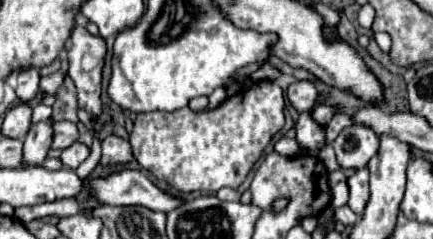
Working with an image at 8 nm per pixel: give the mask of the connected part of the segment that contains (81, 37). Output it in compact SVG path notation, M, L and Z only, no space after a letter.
M75 24L71 30L69 76L77 86L79 108L93 116L101 114L101 70L105 60L105 40L91 36L85 26Z

